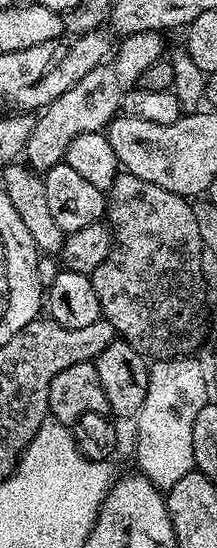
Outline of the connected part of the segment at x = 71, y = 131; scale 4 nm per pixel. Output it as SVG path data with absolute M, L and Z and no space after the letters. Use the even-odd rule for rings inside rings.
M135 32L132 36L124 36L121 44L115 45L109 59L94 66L94 70L90 70L90 74L86 74L86 78L74 82L74 86L70 86L70 90L66 90L66 94L62 94L53 104L49 104L47 108L43 109L36 116L36 125L24 147L23 159L28 167L43 174L53 168L55 164L63 161L70 142L74 142L74 138L78 138L78 134L104 132L111 124L112 117L121 111L124 96L143 81L140 79L143 78L144 71L163 54L164 40L162 37L160 32Z

